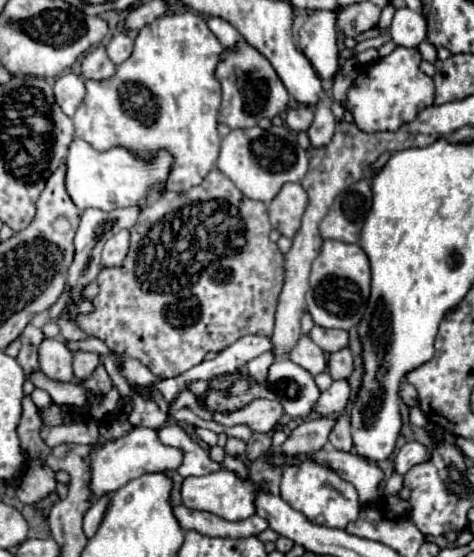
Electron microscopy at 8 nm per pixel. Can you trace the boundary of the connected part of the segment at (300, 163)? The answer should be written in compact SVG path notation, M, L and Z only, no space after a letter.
M253 126L231 130L223 138L223 146L215 166L247 196L261 202L271 202L285 182L301 182L307 170L307 154L297 142L297 134L285 126L271 126L267 130Z

